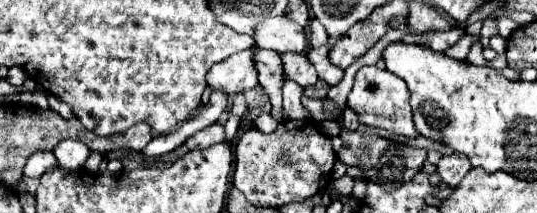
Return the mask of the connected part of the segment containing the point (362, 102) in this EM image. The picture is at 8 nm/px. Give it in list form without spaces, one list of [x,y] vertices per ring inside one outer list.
[[[375,65],[361,67],[355,75],[355,85],[349,93],[347,105],[359,115],[359,121],[363,125],[381,127],[381,129],[387,129],[391,133],[405,135],[405,137],[417,137],[413,115],[411,115],[411,105],[409,105],[409,89],[403,81],[399,81],[387,69],[379,69]]]

